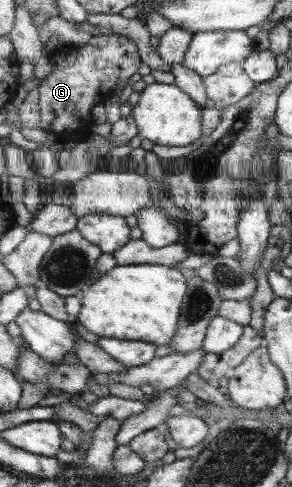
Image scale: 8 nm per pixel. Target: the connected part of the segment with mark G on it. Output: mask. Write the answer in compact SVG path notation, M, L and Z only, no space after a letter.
M120 34L93 36L85 47L62 46L49 54L53 64L52 72L40 82L41 125L39 129L58 135L63 142L88 139L95 133L95 105L104 105L123 83L130 83L136 77L137 68L142 63L138 56L137 43Z

